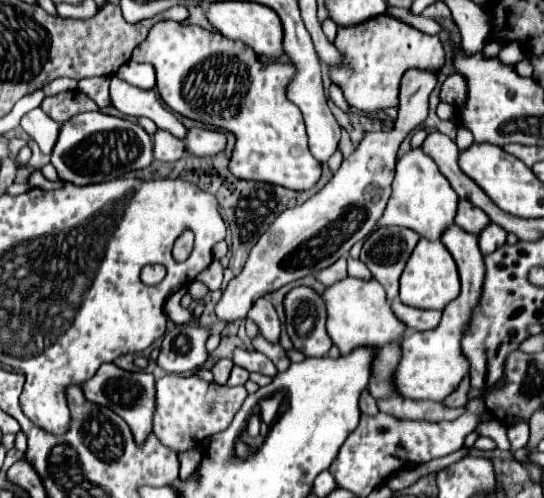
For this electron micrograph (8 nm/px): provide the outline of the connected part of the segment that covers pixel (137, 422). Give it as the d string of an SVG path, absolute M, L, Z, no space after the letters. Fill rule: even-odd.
M103 364L97 374L85 384L79 384L89 402L101 404L117 412L131 428L135 440L145 442L147 434L153 430L153 412L155 412L155 378L147 372L127 372L115 364Z

